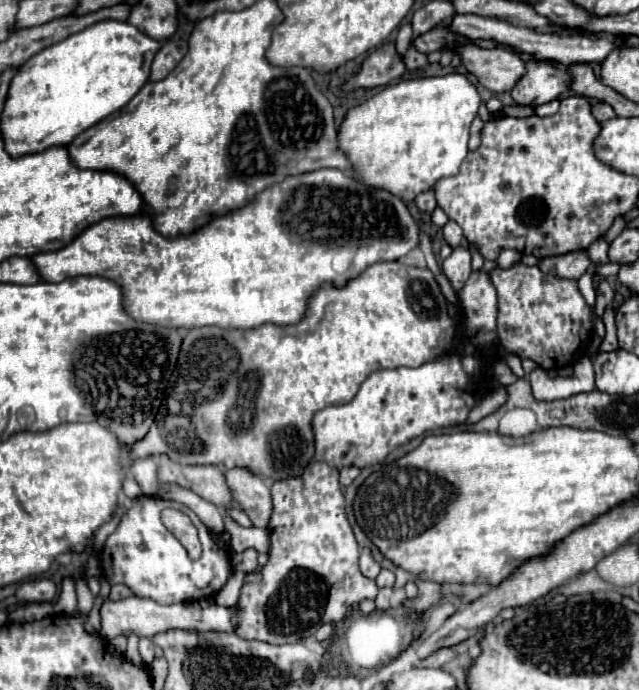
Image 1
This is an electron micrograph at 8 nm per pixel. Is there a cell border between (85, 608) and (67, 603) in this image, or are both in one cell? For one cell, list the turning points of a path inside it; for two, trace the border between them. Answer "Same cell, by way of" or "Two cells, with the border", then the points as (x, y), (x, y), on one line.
Two cells, with the border (75, 578), (78, 601), (77, 611)

